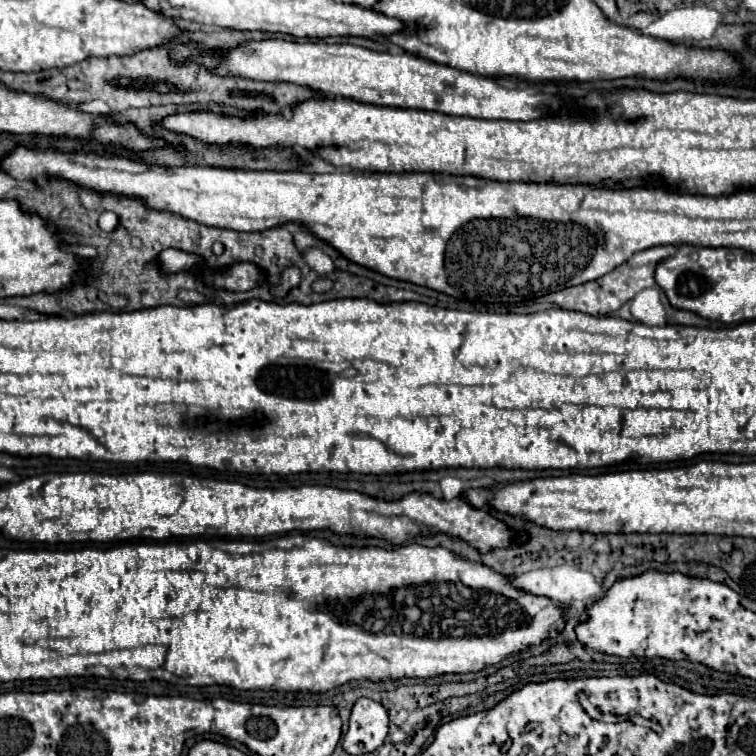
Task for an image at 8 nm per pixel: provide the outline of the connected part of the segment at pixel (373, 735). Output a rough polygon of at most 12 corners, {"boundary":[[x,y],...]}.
{"boundary":[[356,700],[344,742],[350,754],[374,752],[388,734],[388,710]]}

